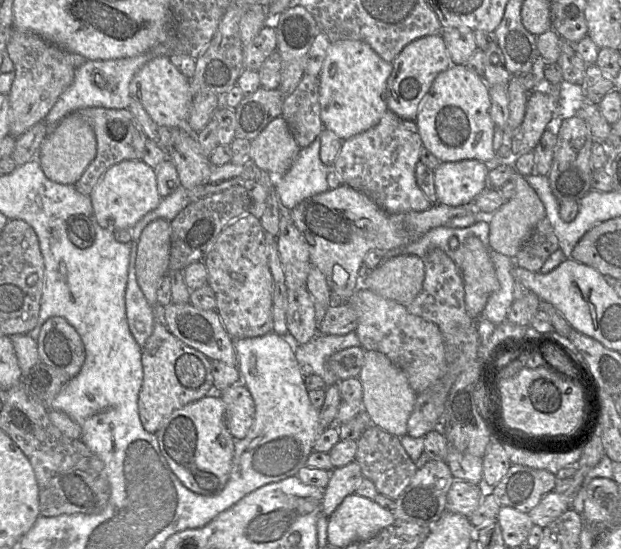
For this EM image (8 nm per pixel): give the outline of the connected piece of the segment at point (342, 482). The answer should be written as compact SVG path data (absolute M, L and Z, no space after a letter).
M355 461L341 468L334 468L324 489L322 514L329 518L347 496L355 494L363 478L360 466Z

